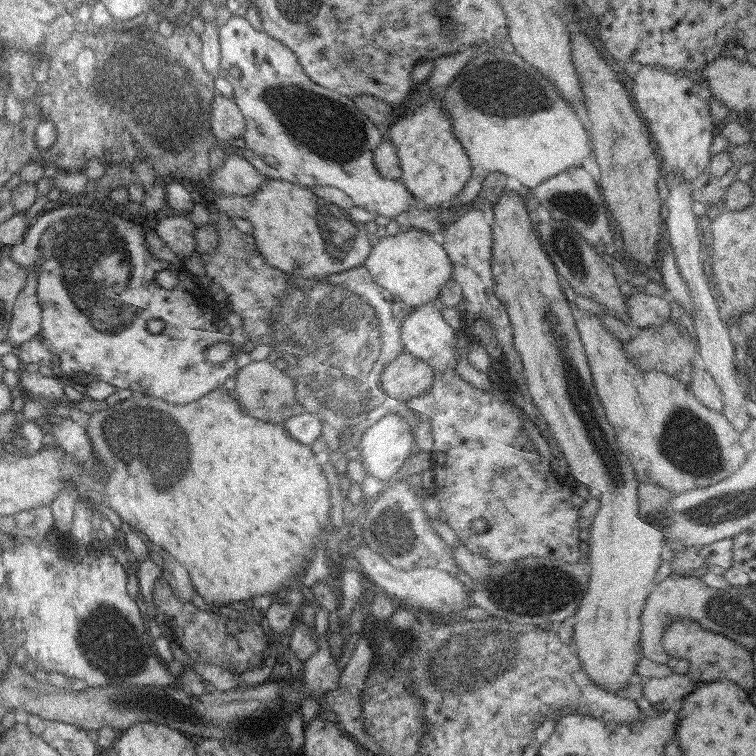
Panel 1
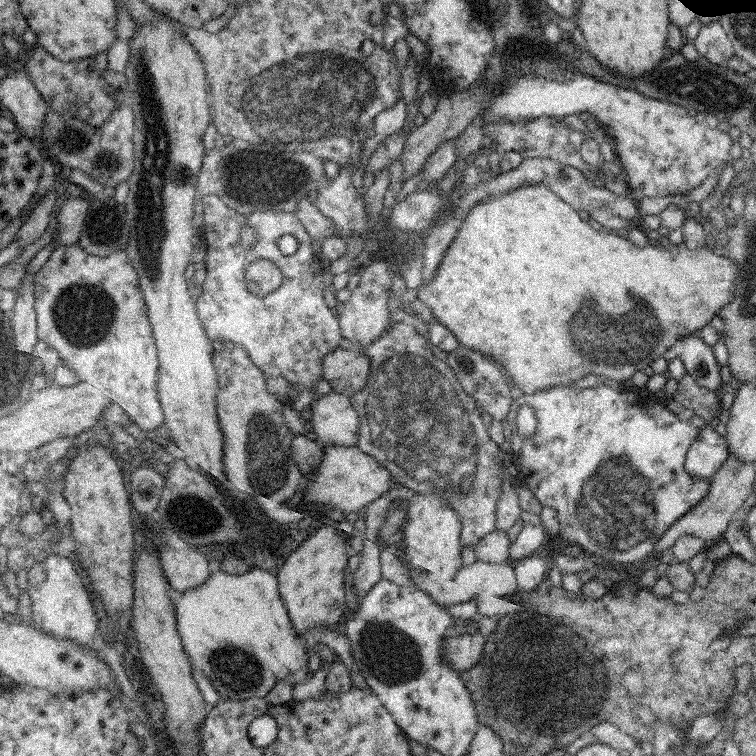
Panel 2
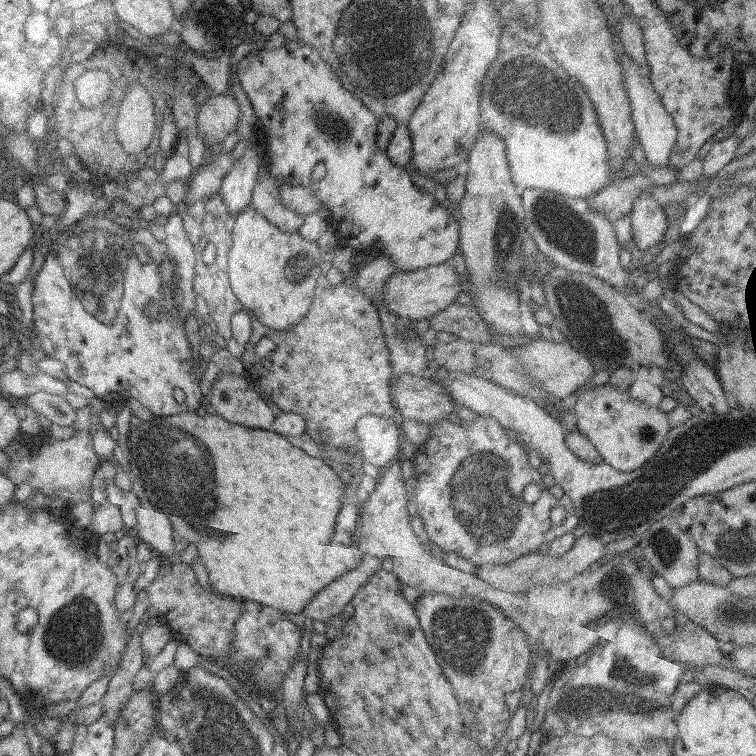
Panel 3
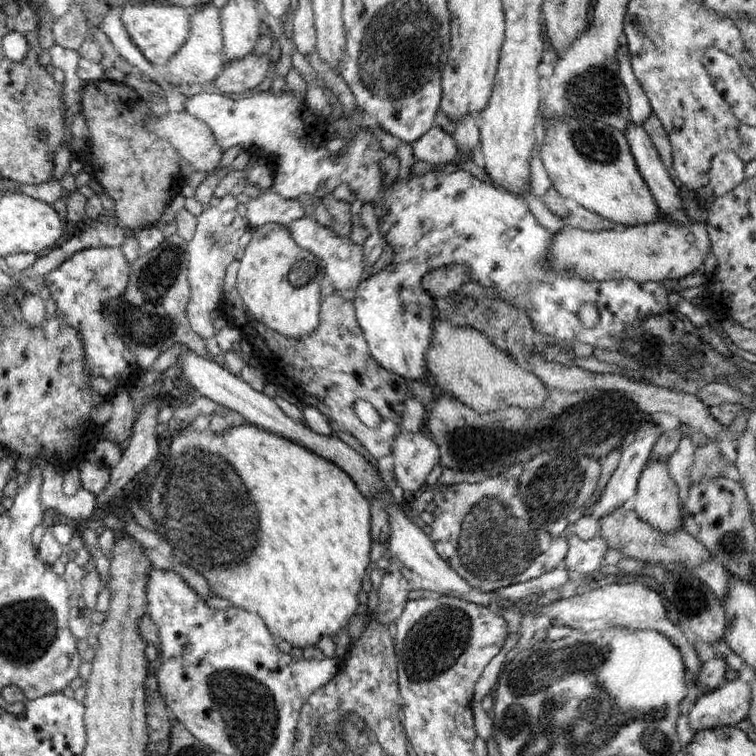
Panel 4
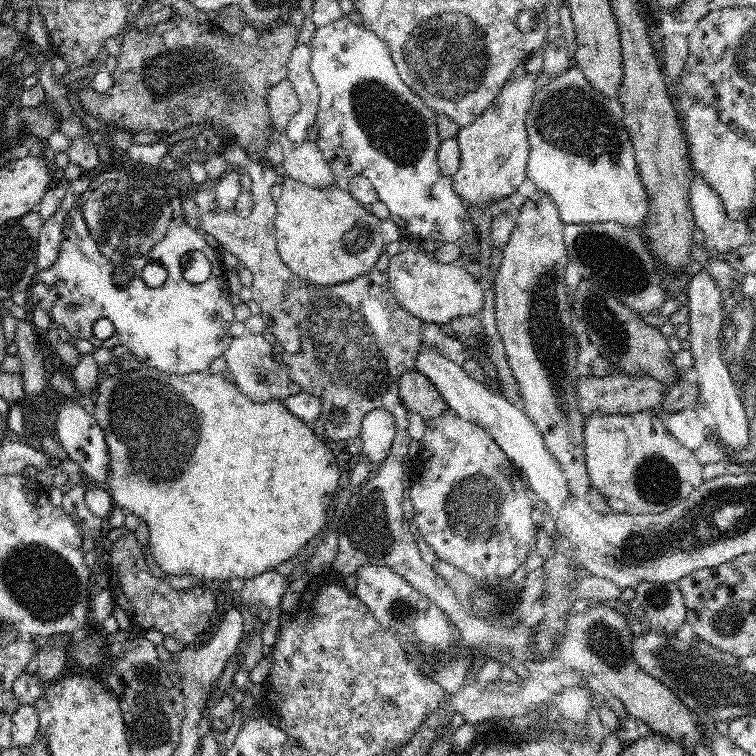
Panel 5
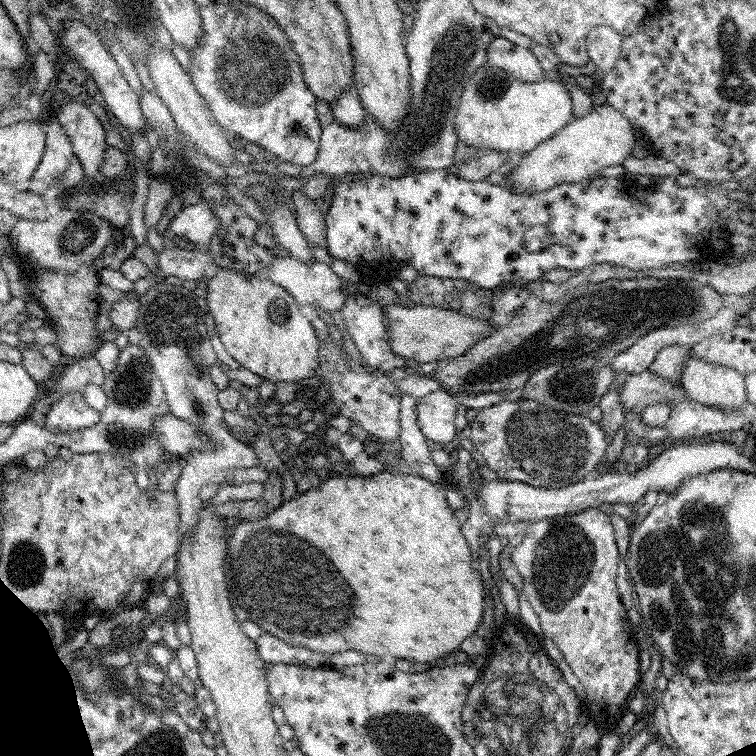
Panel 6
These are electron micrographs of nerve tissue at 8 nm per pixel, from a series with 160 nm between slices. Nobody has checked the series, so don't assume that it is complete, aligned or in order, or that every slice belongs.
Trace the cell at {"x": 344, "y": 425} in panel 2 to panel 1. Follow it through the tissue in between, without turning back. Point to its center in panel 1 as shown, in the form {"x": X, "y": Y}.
{"x": 426, "y": 334}

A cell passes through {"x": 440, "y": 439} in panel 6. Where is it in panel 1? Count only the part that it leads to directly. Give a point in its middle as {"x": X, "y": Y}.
{"x": 386, "y": 446}

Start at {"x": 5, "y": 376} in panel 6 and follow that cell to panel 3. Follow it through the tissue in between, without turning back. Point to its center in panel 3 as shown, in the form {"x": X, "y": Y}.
{"x": 7, "y": 232}

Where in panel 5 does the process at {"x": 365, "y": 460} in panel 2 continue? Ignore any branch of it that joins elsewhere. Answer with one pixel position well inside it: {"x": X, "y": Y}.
{"x": 436, "y": 293}

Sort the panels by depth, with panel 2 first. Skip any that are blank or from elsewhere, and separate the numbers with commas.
2, 1, 5, 3, 4, 6

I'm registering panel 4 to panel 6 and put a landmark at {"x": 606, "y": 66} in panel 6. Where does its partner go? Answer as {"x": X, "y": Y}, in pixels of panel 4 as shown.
{"x": 714, "y": 192}

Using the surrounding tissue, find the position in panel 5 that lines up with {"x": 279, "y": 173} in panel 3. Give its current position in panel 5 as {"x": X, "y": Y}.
{"x": 331, "y": 158}

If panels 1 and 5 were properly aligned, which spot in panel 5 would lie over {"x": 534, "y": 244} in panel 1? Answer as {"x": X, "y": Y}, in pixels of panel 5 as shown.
{"x": 557, "y": 281}

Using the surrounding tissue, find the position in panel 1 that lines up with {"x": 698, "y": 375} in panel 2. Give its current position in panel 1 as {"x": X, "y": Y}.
{"x": 46, "y": 397}

